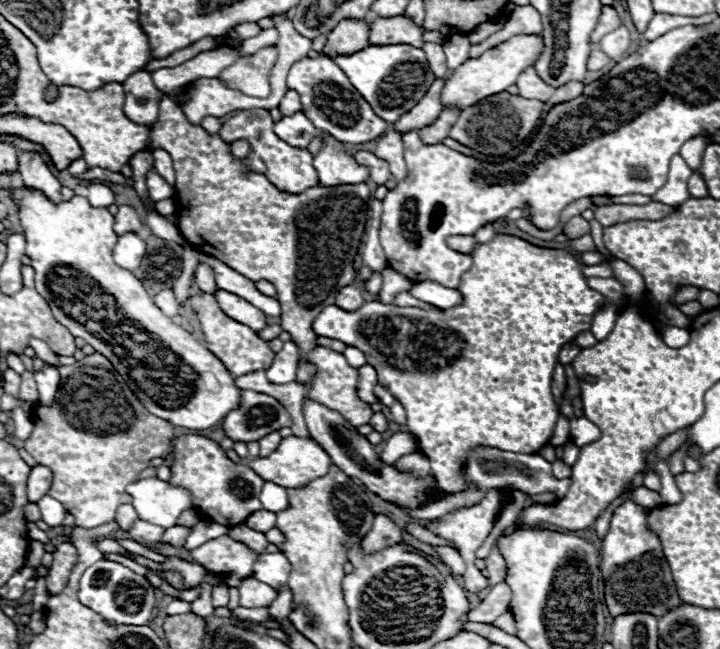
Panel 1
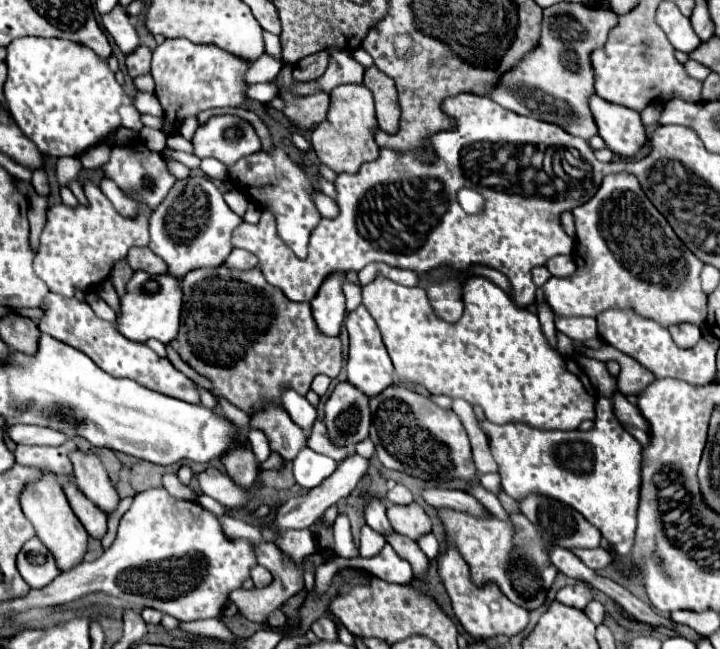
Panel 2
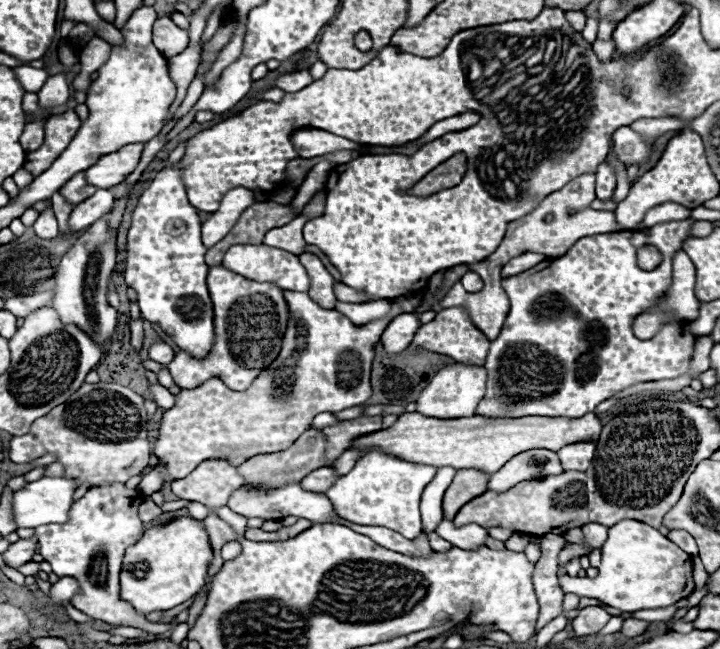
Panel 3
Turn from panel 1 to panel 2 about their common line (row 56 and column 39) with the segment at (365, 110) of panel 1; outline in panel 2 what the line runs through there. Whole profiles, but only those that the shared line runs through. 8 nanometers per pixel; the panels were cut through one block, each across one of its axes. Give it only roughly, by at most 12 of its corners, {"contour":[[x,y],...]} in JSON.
{"contour":[[50,292],[40,332],[114,378],[200,404],[168,358],[126,342],[86,302]]}

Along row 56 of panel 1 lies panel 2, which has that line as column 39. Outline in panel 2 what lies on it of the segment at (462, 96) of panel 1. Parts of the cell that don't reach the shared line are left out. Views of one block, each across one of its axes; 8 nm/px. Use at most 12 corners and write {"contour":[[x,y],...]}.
{"contour":[[56,474],[20,492],[24,516],[62,572],[82,562],[88,532]]}

